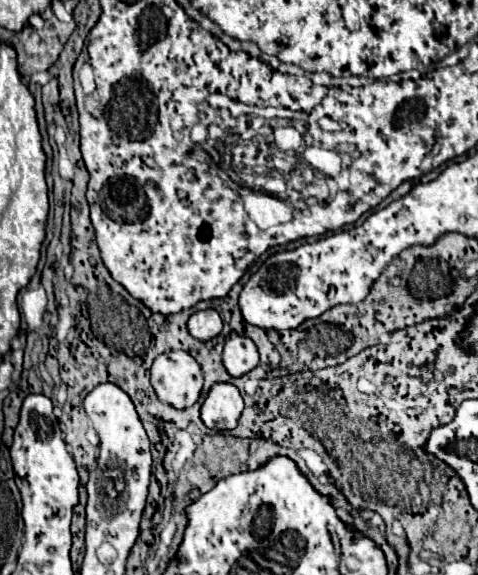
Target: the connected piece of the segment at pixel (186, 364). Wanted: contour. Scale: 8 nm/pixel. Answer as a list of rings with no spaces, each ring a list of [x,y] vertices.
[[[175,350],[155,358],[151,366],[151,384],[159,400],[183,410],[199,400],[203,372],[193,356],[183,350]]]

